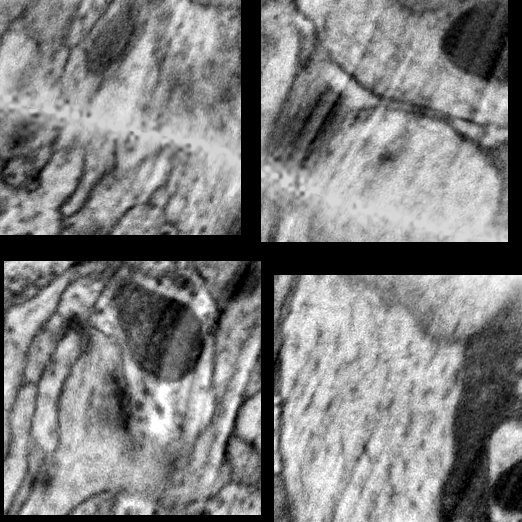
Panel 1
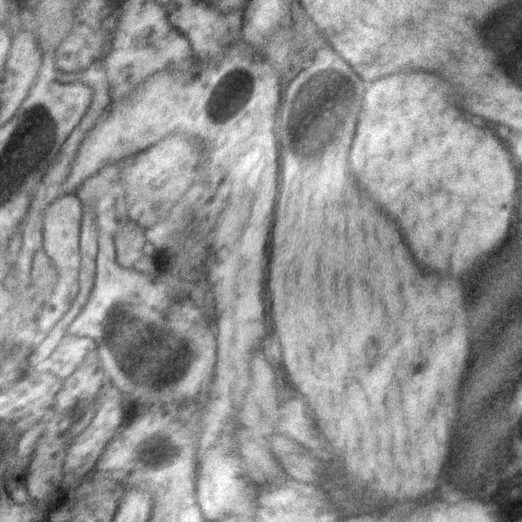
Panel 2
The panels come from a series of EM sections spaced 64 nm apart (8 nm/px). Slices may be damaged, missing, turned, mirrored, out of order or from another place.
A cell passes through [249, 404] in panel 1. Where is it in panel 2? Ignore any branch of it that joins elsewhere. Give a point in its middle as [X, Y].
[301, 428]

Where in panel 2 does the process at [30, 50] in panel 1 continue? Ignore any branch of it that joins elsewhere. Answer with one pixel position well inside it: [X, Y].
[1, 102]

